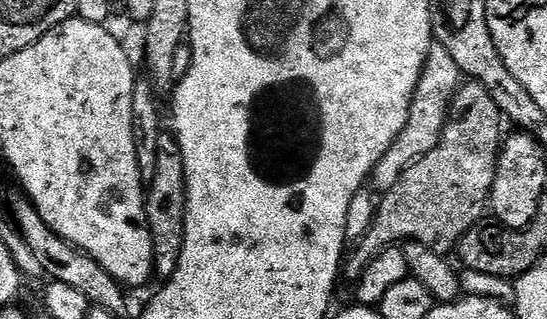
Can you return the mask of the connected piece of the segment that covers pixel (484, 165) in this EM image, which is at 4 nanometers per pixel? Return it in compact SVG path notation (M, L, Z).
M463 83L454 95L453 103L449 108L449 119L443 127L439 144L430 153L424 154L415 161L399 181L377 201L369 230L345 253L345 279L347 276L350 282L358 281L364 270L385 248L402 242L398 240L419 240L426 247L423 249L434 254L453 253L458 247L460 238L464 238L468 230L478 225L485 217L482 215L487 215L492 182L496 178L498 153L504 139L502 124L504 125L504 117L492 102L492 98L488 98L487 91L479 84Z

